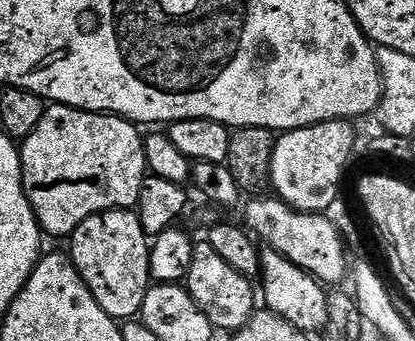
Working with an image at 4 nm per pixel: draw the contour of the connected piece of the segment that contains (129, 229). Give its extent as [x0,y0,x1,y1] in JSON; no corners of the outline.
[71,209,151,320]

